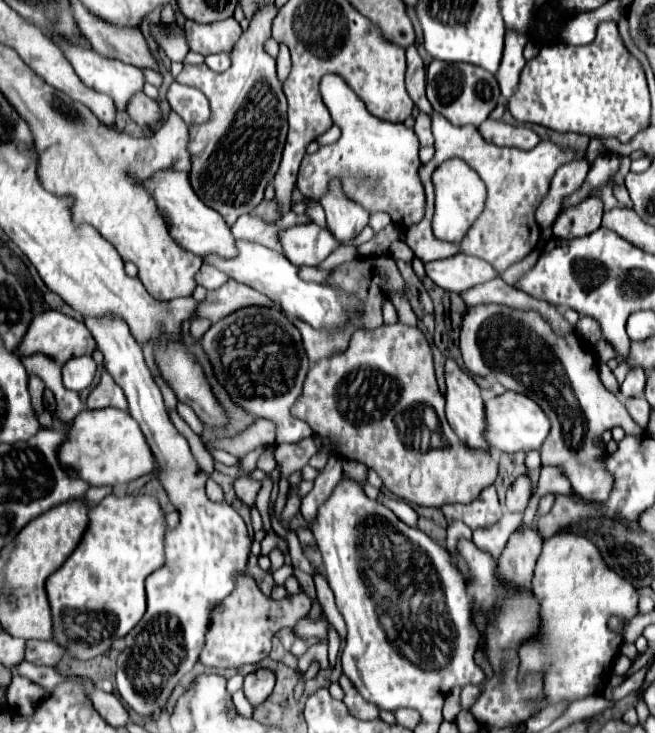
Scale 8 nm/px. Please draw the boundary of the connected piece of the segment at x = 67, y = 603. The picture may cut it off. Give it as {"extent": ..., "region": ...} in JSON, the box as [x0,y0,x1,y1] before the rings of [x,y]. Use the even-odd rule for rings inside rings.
{"extent":[45,494,165,660],"region":[[[109,494],[89,508],[89,526],[79,546],[45,582],[53,612],[55,640],[71,656],[87,660],[103,654],[117,638],[123,638],[141,620],[145,614],[145,578],[165,564],[165,532],[165,514],[159,500],[149,494]]]}

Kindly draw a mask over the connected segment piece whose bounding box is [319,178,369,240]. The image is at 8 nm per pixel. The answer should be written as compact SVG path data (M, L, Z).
M341 178L329 182L319 204L327 214L327 228L337 240L349 240L367 226L369 214L365 214L365 210L345 194Z

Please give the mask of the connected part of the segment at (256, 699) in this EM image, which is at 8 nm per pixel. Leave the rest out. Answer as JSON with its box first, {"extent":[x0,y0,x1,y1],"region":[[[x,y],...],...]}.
{"extent":[243,670,275,706],"region":[[[257,670],[257,672],[245,676],[243,692],[245,692],[245,698],[251,702],[251,706],[259,706],[269,698],[269,694],[273,692],[273,686],[275,686],[273,672]]]}

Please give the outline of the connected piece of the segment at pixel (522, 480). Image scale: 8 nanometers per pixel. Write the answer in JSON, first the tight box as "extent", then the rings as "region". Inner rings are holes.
{"extent":[505,474,531,512],"region":[[[523,474],[523,476],[519,476],[513,484],[511,484],[511,488],[507,490],[507,502],[505,502],[505,506],[507,506],[507,510],[509,512],[525,512],[525,508],[527,508],[527,504],[529,504],[529,498],[531,498],[531,482],[529,482],[529,478]]]}

